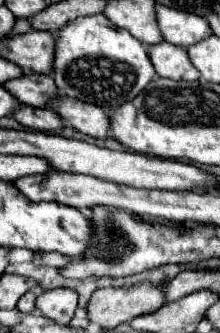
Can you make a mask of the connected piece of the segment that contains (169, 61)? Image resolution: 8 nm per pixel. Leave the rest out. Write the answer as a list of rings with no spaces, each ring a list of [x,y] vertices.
[[[159,43],[147,47],[149,59],[157,71],[159,77],[175,79],[175,81],[195,81],[199,79],[199,71],[193,67],[193,63],[187,57],[187,51],[183,47],[171,45],[171,43]]]

